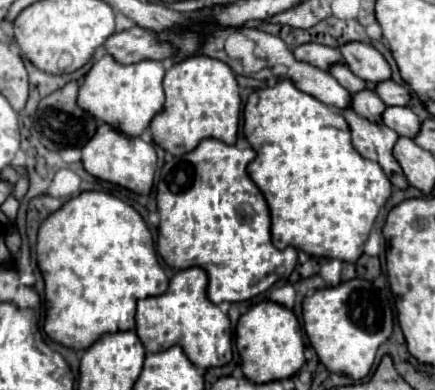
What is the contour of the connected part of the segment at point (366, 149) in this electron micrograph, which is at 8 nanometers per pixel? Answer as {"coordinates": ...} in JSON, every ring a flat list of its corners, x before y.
{"coordinates":[[348,109,348,113,342,113,342,115,346,117,352,129,352,143,356,151,366,159,376,157,376,161,380,163,380,167,384,169,384,173,388,175,388,179,396,189,402,189,402,191,408,189,408,179,404,177,404,171,392,153,398,141,398,133,388,129,386,125,370,123,368,119,360,117,354,109]]}

